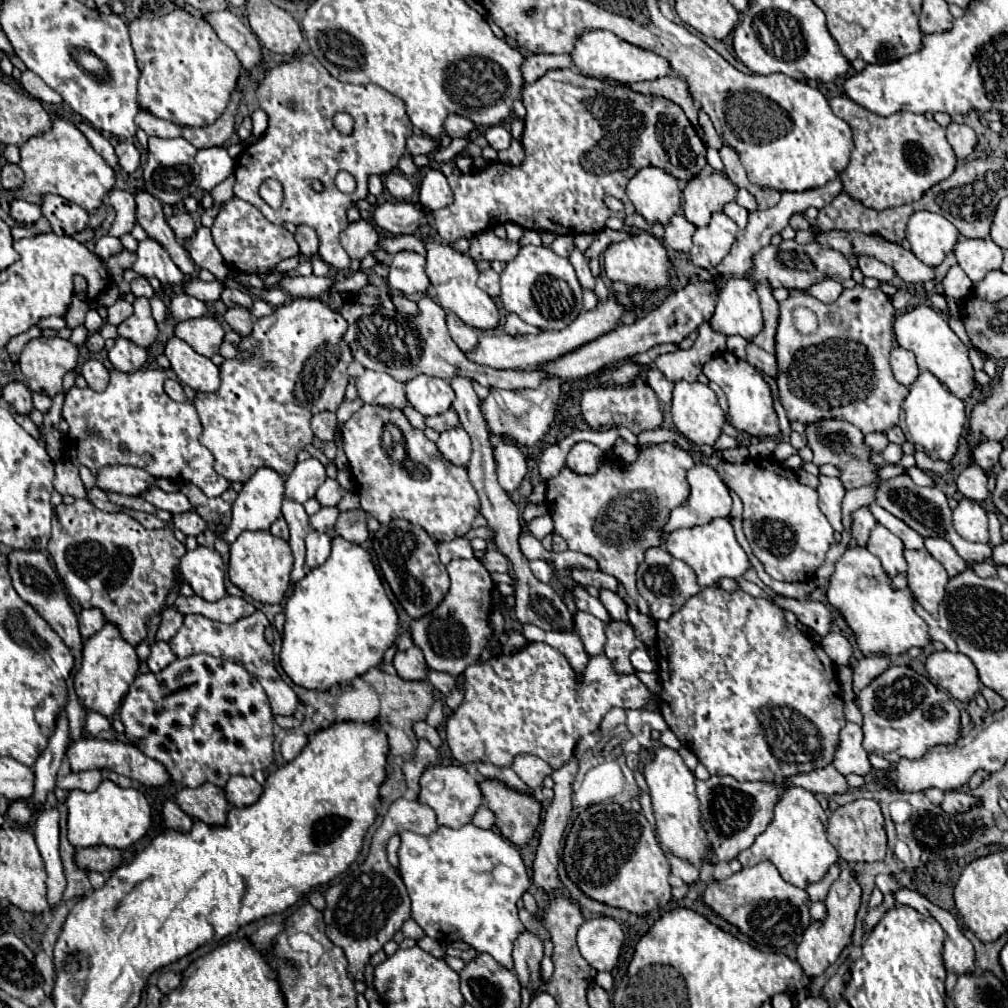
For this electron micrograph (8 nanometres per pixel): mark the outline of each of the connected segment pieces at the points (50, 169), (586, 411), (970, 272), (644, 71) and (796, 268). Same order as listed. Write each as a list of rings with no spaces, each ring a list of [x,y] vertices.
[[[55,113],[51,115],[51,129],[31,137],[23,147],[21,147],[21,161],[19,167],[25,173],[23,185],[19,189],[7,191],[1,189],[1,199],[7,203],[15,199],[23,199],[35,205],[41,205],[43,195],[59,195],[67,201],[77,203],[85,211],[95,209],[101,205],[103,197],[113,189],[115,185],[115,171],[107,165],[107,161],[89,145],[87,137],[69,121],[57,117]]]
[[[635,381],[631,385],[597,385],[585,389],[581,395],[581,415],[591,429],[603,427],[627,427],[631,433],[639,435],[647,429],[657,429],[663,423],[663,405],[655,391],[645,381]]]
[[[961,239],[955,245],[959,267],[973,283],[979,283],[989,271],[999,269],[1003,263],[1003,249],[991,239]]]
[[[591,29],[577,37],[573,51],[569,53],[573,65],[579,69],[581,75],[595,77],[595,79],[613,79],[623,83],[639,83],[639,81],[653,81],[659,77],[665,77],[671,73],[671,67],[667,59],[643,51],[641,47],[635,47],[623,39],[619,39],[615,33],[605,29]]]
[[[783,241],[781,245],[769,245],[763,247],[763,251],[759,251],[759,255],[755,255],[753,259],[753,281],[759,279],[767,279],[767,283],[771,283],[773,289],[777,287],[787,287],[787,289],[807,289],[823,279],[835,279],[835,281],[845,281],[851,277],[851,265],[847,263],[847,259],[829,247],[823,247],[821,243],[813,241],[809,245],[799,245],[795,241]]]

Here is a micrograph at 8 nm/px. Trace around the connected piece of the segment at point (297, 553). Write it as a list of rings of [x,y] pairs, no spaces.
[[[285,499],[283,501],[283,517],[289,523],[289,531],[291,531],[289,545],[291,545],[291,551],[295,557],[295,565],[291,571],[291,583],[299,583],[305,577],[305,543],[303,543],[303,539],[311,529],[309,515],[305,513],[303,505],[299,505],[291,499]]]

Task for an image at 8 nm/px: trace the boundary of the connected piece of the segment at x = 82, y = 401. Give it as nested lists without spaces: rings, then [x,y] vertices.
[[[139,369],[131,375],[111,371],[111,381],[101,393],[89,387],[71,387],[63,405],[63,419],[69,423],[67,455],[77,465],[87,465],[93,473],[103,465],[133,465],[153,477],[175,483],[189,481],[207,497],[219,497],[229,483],[215,473],[211,451],[199,443],[203,427],[193,405],[197,393],[183,385],[187,401],[177,403],[165,393],[167,379],[179,381],[173,369]]]

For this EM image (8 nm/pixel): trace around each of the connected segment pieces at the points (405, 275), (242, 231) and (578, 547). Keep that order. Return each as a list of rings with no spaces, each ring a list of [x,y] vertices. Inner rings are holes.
[[[411,251],[395,253],[389,265],[387,285],[395,291],[401,291],[403,295],[425,293],[425,289],[429,287],[429,277],[425,273],[425,257]]]
[[[233,197],[221,205],[219,215],[211,225],[211,233],[227,265],[239,271],[265,271],[287,257],[299,255],[297,241],[289,239],[293,235],[287,229],[273,225],[261,215],[257,207],[251,207],[251,203],[241,201],[239,197]]]
[[[661,443],[643,447],[633,465],[621,465],[619,459],[603,459],[595,475],[577,475],[563,467],[555,479],[547,481],[547,507],[555,523],[555,533],[559,533],[567,541],[571,551],[579,551],[593,557],[603,573],[617,577],[643,615],[649,615],[649,607],[647,601],[635,589],[635,571],[643,561],[643,553],[649,547],[657,547],[661,543],[659,527],[663,527],[671,509],[679,507],[679,503],[687,499],[689,483],[685,475],[693,465],[695,463],[687,451],[673,443]]]

